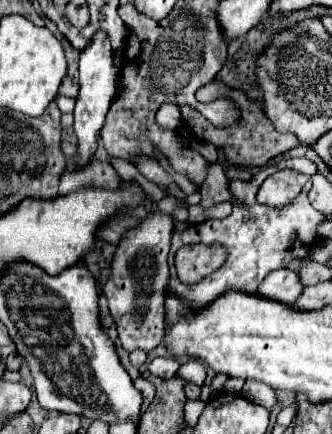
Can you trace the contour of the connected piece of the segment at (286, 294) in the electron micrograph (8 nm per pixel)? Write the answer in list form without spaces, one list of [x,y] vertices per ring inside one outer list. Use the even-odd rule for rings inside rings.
[[[276,269],[258,285],[254,295],[290,305],[300,295],[300,289],[302,287],[300,287],[300,279],[298,279],[296,271]]]

